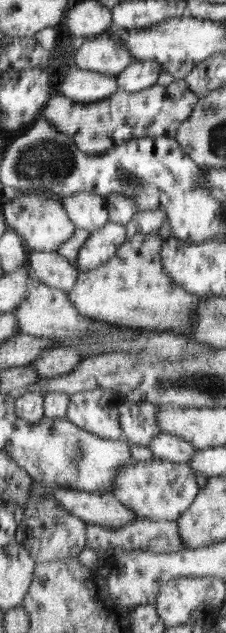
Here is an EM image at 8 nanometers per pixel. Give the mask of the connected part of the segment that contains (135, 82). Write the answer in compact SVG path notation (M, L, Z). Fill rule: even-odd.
M134 61L120 75L116 82L126 92L138 92L156 84L162 68L155 61Z

